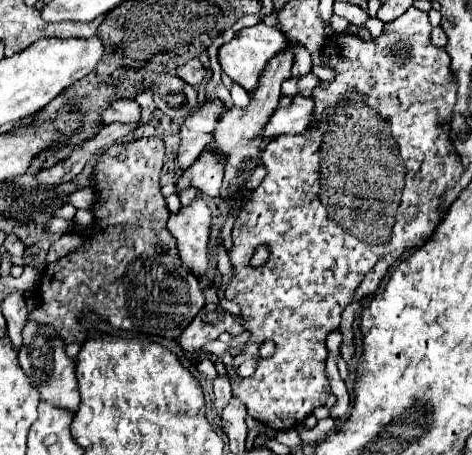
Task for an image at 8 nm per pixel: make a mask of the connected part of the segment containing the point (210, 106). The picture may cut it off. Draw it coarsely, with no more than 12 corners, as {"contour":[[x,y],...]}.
{"contour":[[206,99],[180,127],[178,161],[190,167],[214,141],[224,113],[220,99]]}

